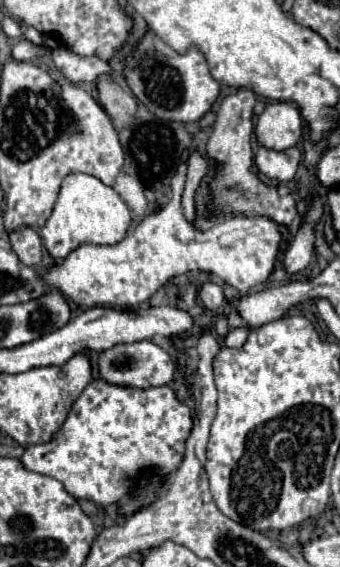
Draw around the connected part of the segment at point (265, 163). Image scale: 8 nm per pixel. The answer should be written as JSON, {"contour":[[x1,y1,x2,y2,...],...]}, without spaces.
{"contour":[[259,147,255,155,255,163,261,173,265,173,271,179,289,181,293,179,297,165,301,161,301,151,297,147,289,147,285,151,275,151,267,147]]}

